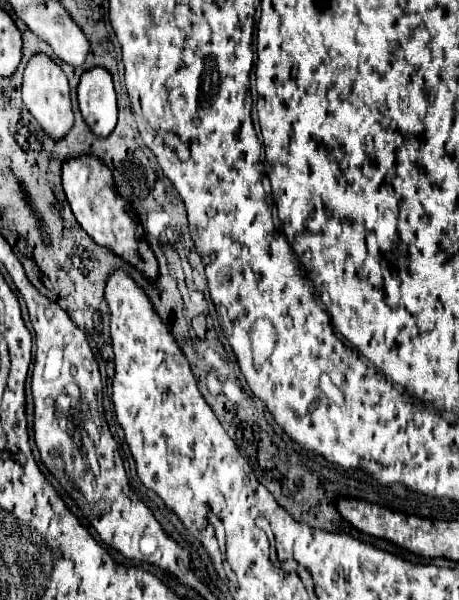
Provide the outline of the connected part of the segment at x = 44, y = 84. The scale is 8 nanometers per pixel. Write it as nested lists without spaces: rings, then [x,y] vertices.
[[[35,54],[25,68],[23,74],[23,102],[27,110],[33,114],[33,118],[41,124],[41,128],[49,134],[53,140],[61,140],[67,136],[67,132],[73,128],[73,110],[69,100],[69,84],[65,72],[45,54]]]

